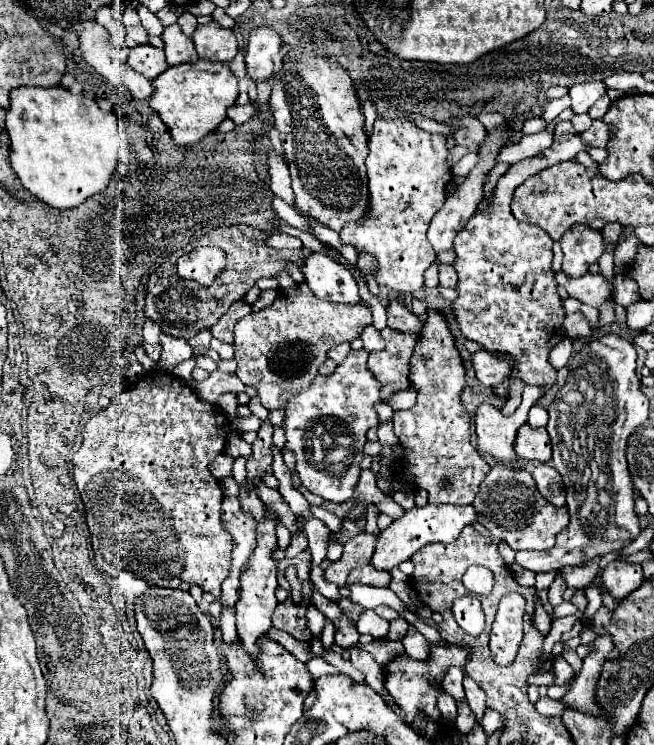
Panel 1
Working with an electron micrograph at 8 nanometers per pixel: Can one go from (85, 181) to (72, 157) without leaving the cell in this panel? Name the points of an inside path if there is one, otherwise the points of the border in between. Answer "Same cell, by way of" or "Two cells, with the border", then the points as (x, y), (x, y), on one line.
Same cell, by way of (80, 169)

